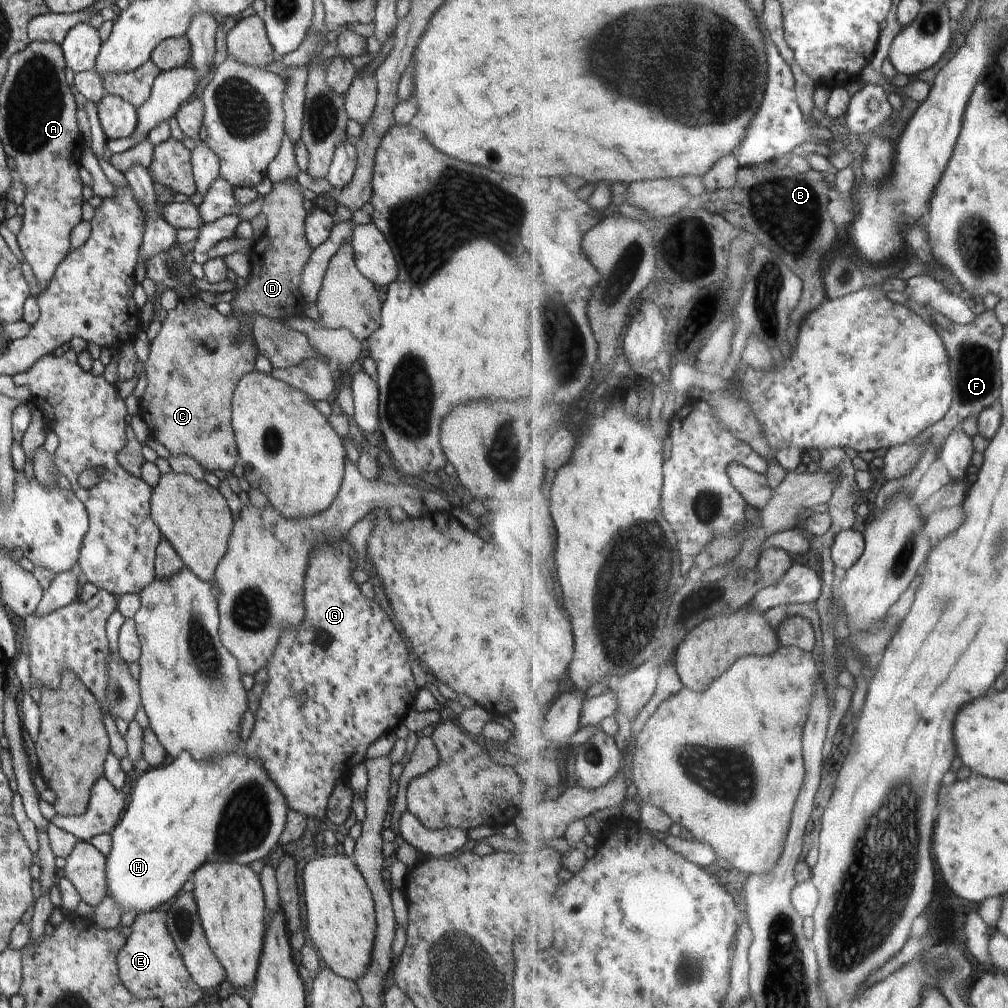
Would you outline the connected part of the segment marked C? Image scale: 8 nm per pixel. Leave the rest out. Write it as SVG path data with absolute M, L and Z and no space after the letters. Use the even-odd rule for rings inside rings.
M199 296L180 298L176 308L167 312L159 333L150 342L144 366L146 388L139 399L139 406L151 437L158 440L171 456L191 456L208 473L216 469L232 470L238 451L231 422L231 400L240 378L255 370L258 354L252 333L240 338L240 320L231 314L223 316L215 306L202 301Z

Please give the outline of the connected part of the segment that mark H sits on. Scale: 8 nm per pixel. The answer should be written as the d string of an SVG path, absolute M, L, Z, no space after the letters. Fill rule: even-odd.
M240 747L236 754L220 754L220 756L214 756L210 760L202 760L202 762L196 762L190 752L182 752L176 760L169 760L166 764L153 768L152 770L144 771L144 774L136 780L134 784L134 792L132 792L132 798L130 798L130 804L122 820L118 823L118 826L112 831L112 848L110 853L106 856L106 888L107 894L110 894L116 904L122 908L122 912L133 911L137 913L151 913L156 910L158 906L168 902L177 892L182 890L186 880L188 880L190 874L196 872L202 864L206 862L216 862L216 864L222 864L222 862L235 862L241 865L250 865L254 860L266 859L270 852L272 852L280 843L280 835L284 832L287 820L287 814L289 810L282 792L278 790L278 786L270 780L270 776L266 774L266 770L262 768L260 760L256 758L248 758L244 754L243 748Z

